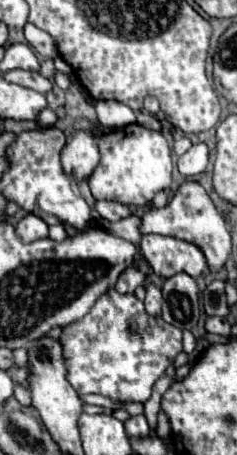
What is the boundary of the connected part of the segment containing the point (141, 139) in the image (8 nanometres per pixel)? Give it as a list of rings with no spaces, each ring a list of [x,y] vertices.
[[[126,125],[98,139],[100,163],[88,177],[94,199],[108,199],[118,203],[148,205],[152,197],[166,189],[172,181],[172,155],[170,147],[160,131],[146,129],[142,125]]]

